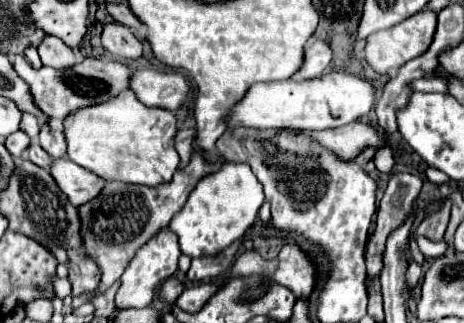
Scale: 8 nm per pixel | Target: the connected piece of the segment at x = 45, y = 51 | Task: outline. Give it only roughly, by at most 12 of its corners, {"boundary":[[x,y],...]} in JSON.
{"boundary":[[58,37],[38,47],[42,65],[68,69],[74,51]]}

